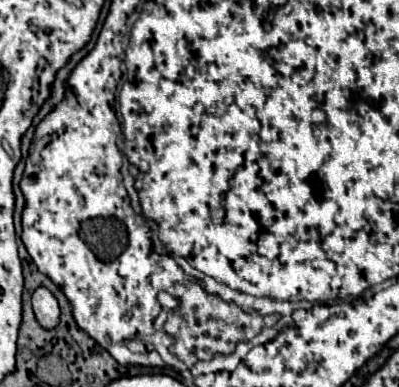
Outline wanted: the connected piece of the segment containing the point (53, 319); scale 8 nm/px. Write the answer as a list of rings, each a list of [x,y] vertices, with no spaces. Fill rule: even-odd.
[[[39,287],[33,293],[33,311],[35,311],[35,317],[37,317],[41,327],[55,329],[59,325],[61,309],[59,309],[59,303],[57,303],[57,299],[53,297],[53,293],[49,289]]]

